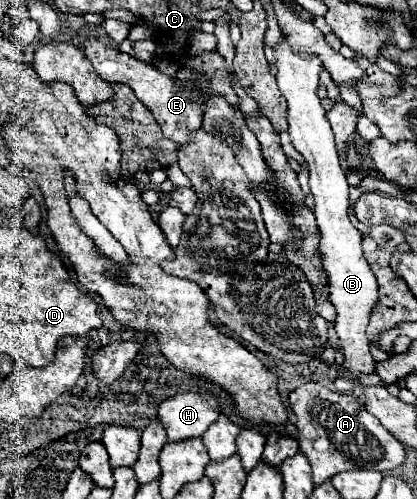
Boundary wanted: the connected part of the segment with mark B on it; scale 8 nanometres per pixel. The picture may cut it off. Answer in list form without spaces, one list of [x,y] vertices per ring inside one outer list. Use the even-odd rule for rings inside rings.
[[[282,36],[274,46],[276,56],[276,78],[282,96],[288,102],[288,134],[292,138],[294,148],[306,158],[310,164],[310,190],[316,198],[314,214],[316,224],[320,228],[320,244],[318,252],[322,256],[322,266],[330,280],[330,302],[336,306],[336,334],[344,348],[344,368],[352,378],[360,372],[374,372],[376,360],[370,354],[370,342],[366,338],[366,328],[372,312],[378,304],[378,284],[376,278],[362,254],[362,234],[348,218],[348,180],[346,172],[340,166],[340,158],[334,146],[334,134],[330,130],[330,122],[326,120],[326,110],[320,104],[318,96],[318,78],[322,72],[322,60],[312,56],[294,54],[288,38]]]

